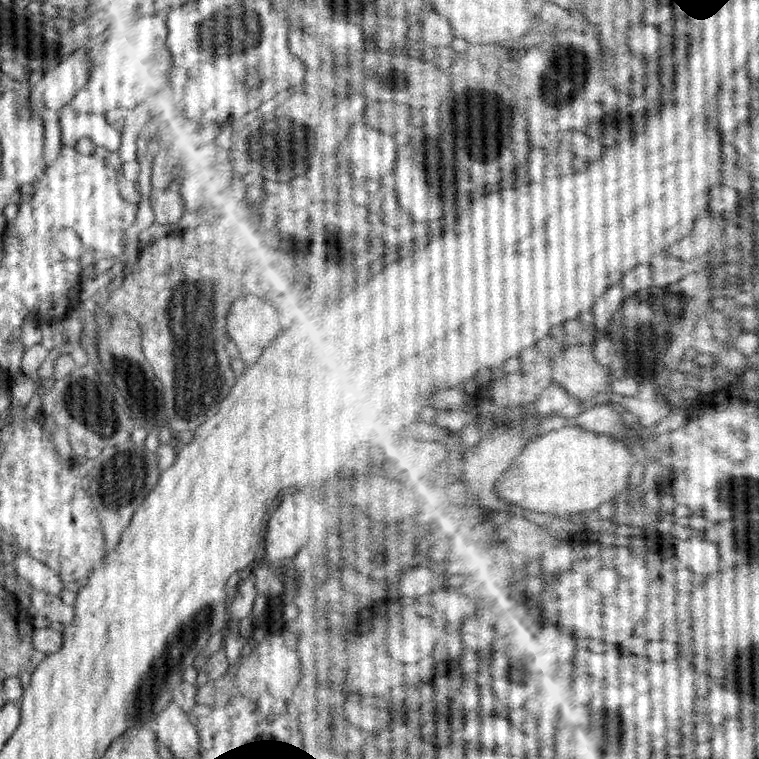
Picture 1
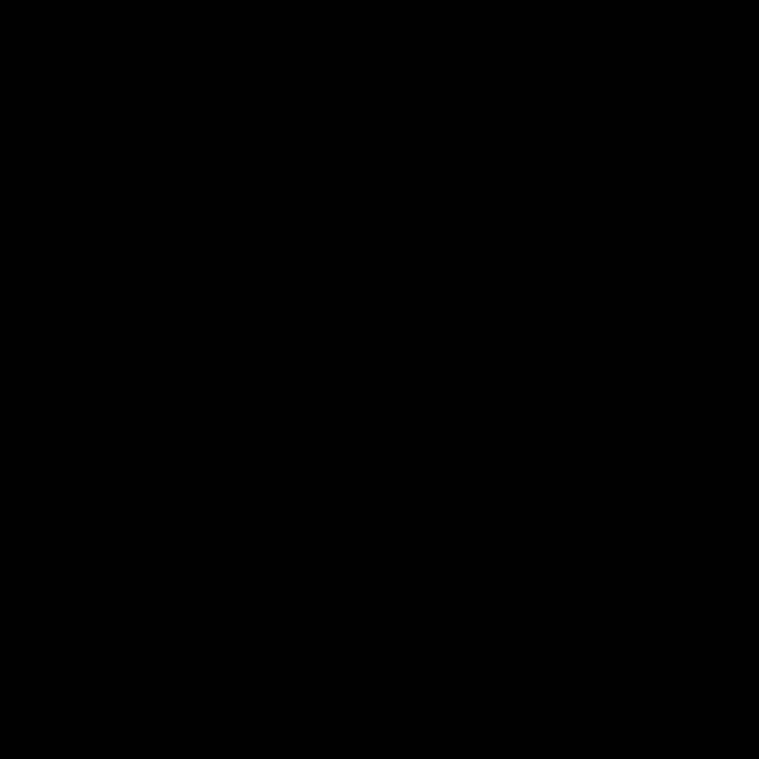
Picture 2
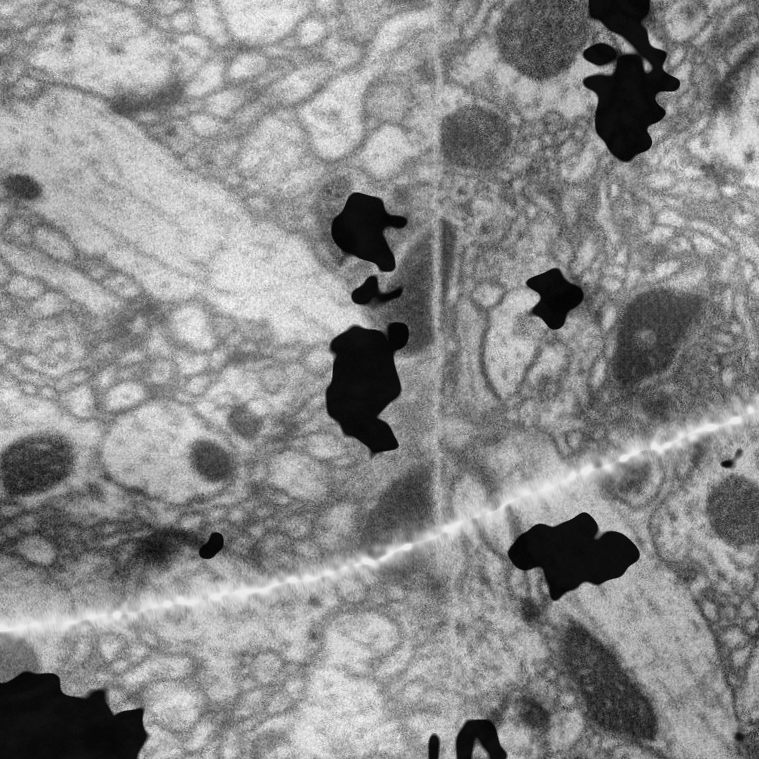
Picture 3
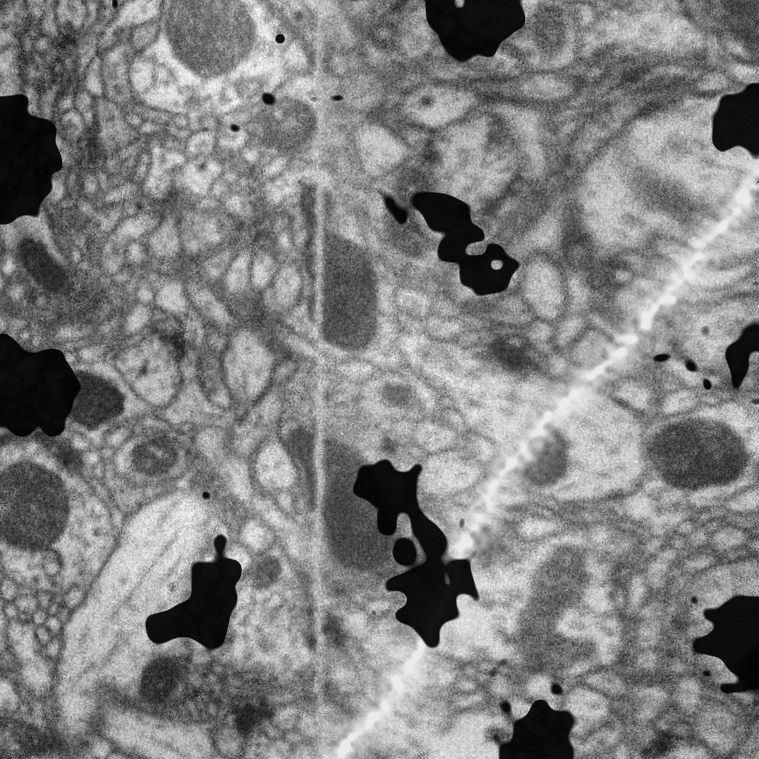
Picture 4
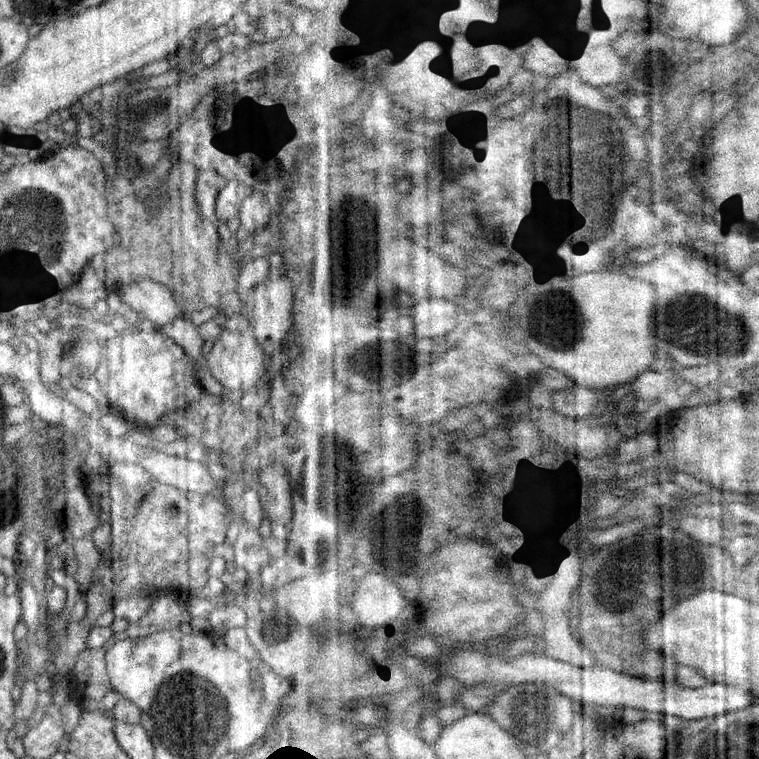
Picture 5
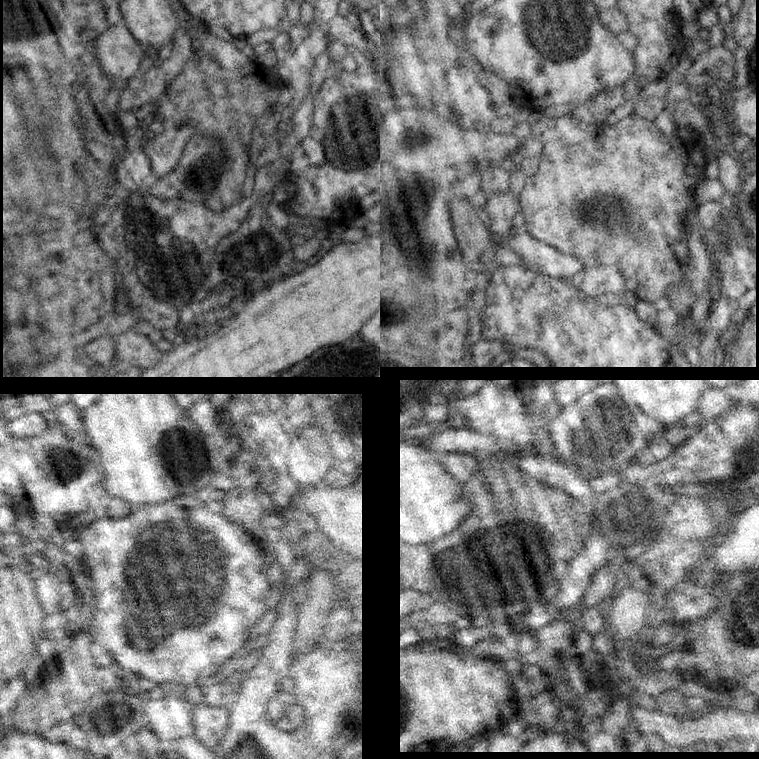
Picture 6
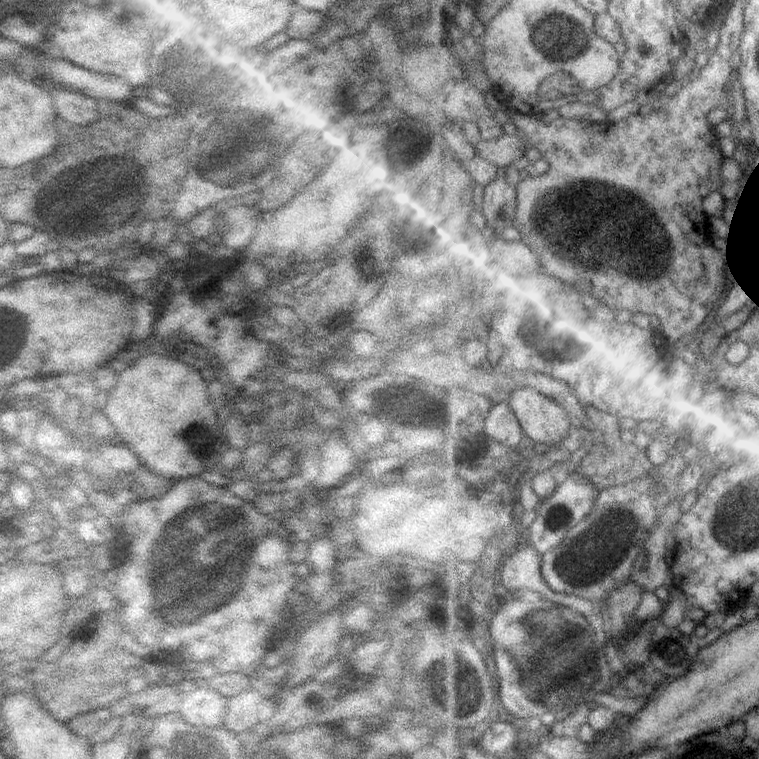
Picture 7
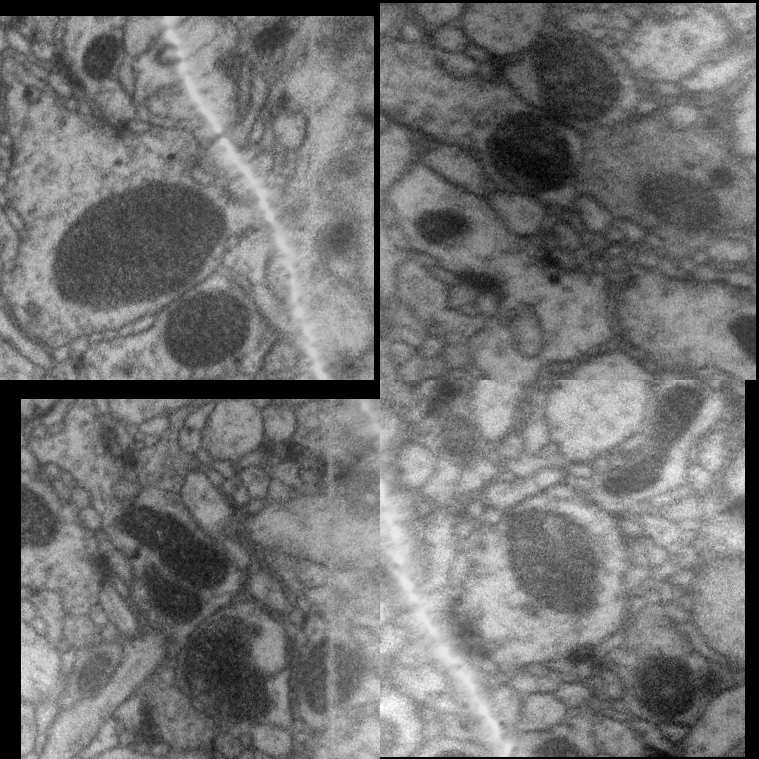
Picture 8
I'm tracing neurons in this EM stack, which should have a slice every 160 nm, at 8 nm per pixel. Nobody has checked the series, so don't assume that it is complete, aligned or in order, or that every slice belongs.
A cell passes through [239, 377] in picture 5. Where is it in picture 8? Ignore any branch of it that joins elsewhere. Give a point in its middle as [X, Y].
[234, 427]

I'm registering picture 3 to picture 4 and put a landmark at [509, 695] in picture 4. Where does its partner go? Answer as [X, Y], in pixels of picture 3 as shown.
[252, 687]

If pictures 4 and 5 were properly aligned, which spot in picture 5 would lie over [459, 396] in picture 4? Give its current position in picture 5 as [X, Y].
[457, 360]

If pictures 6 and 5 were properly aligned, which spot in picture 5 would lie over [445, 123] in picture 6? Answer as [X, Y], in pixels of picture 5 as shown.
[301, 620]

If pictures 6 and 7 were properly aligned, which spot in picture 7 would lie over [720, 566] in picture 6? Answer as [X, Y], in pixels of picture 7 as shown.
[328, 198]

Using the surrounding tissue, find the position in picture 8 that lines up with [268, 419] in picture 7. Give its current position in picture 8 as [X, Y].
[486, 419]

